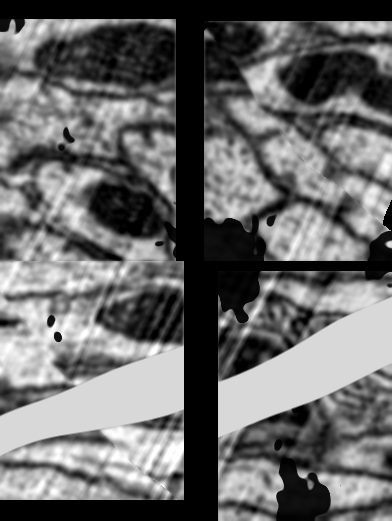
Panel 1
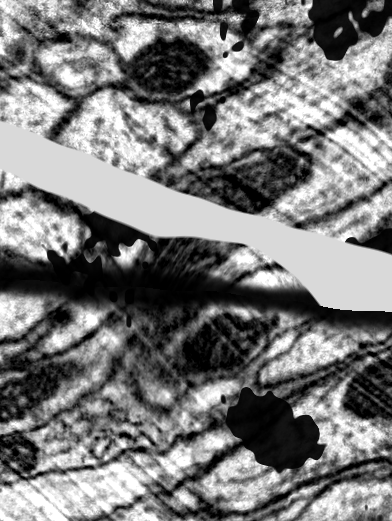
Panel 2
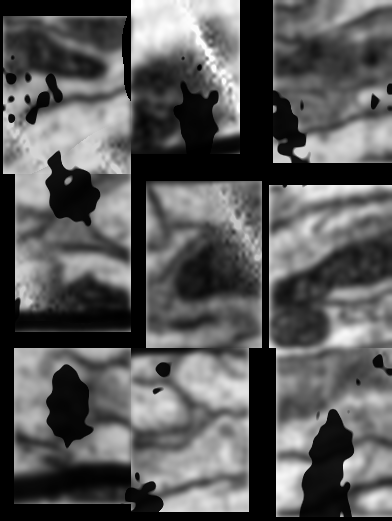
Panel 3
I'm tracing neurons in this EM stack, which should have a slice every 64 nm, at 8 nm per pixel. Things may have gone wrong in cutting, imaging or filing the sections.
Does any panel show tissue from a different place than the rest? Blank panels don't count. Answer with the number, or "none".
none

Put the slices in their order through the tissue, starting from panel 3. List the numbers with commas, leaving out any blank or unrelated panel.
3, 2, 1

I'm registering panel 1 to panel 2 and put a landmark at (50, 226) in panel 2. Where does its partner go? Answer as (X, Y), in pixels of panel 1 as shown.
(278, 158)

